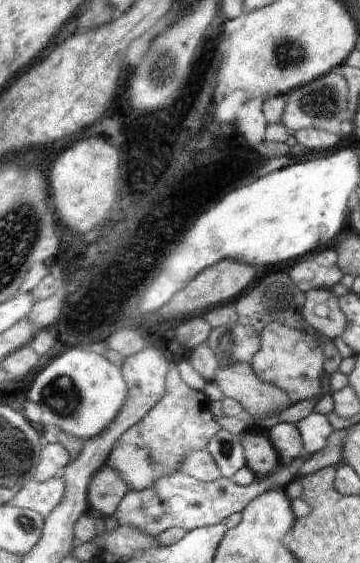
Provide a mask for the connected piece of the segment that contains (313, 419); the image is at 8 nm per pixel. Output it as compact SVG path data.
M313 411L298 422L295 427L299 430L303 451L308 456L324 449L328 437L335 431L327 415L320 415L320 413Z

